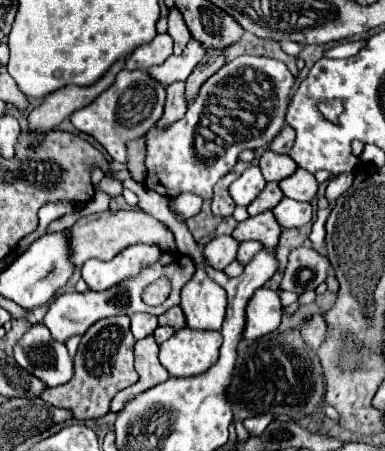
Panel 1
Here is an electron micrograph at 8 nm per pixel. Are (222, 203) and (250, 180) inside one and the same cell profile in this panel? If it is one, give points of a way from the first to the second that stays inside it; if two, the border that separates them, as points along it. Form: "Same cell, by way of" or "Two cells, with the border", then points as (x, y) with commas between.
Two cells, with the border (236, 206), (229, 195), (229, 187), (240, 175)

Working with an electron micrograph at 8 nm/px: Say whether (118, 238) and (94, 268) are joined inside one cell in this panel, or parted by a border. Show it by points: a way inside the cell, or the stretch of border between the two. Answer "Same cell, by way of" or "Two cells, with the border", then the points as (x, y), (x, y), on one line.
Two cells, with the border (80, 268), (89, 259), (95, 258), (101, 259), (101, 261), (110, 261), (123, 249), (139, 243), (158, 245), (163, 253)

